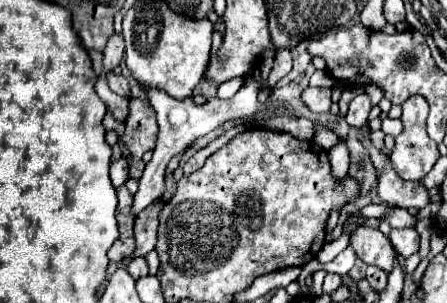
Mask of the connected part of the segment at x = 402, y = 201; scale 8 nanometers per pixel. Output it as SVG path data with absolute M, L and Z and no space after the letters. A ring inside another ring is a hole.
M363 126L357 132L359 142L365 146L379 180L379 198L387 204L397 204L401 208L425 208L429 204L429 194L419 182L405 182L397 176L397 172L391 168L391 160L387 154L377 150L369 140L369 128Z

